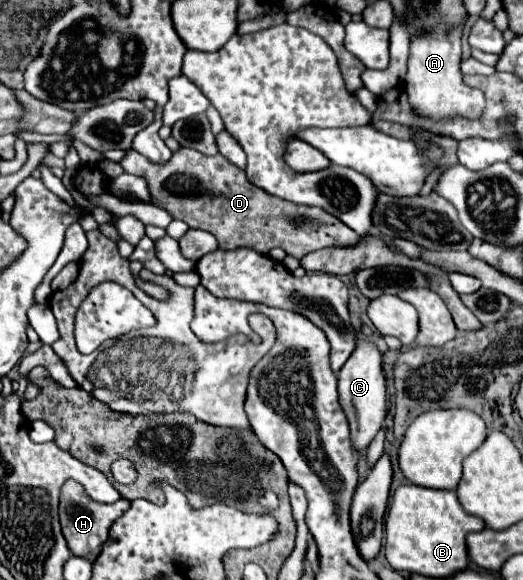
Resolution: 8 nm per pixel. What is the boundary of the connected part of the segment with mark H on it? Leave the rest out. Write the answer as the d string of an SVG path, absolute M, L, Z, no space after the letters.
M67 481L61 487L61 503L59 503L59 521L61 521L61 529L63 529L63 537L67 541L67 547L73 555L77 557L85 557L89 561L95 561L97 555L101 553L101 545L107 539L109 527L115 523L115 519L119 519L125 511L129 509L129 501L127 499L119 499L111 505L105 503L97 503L93 501L87 491L83 489L83 485L79 485L77 481Z

